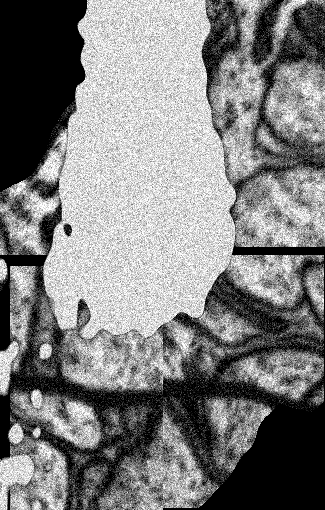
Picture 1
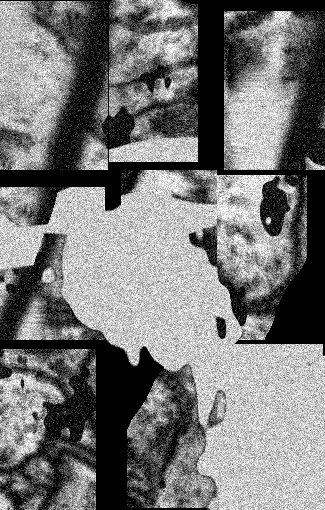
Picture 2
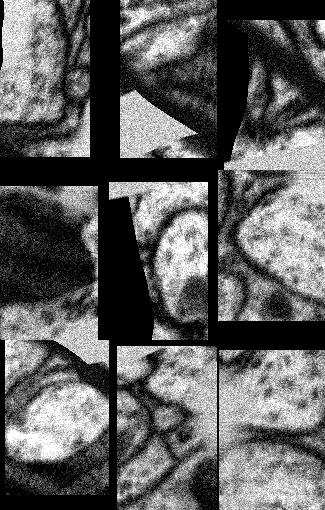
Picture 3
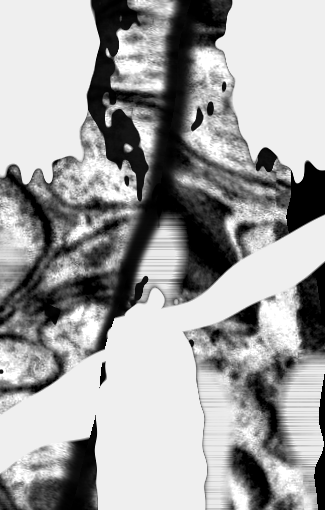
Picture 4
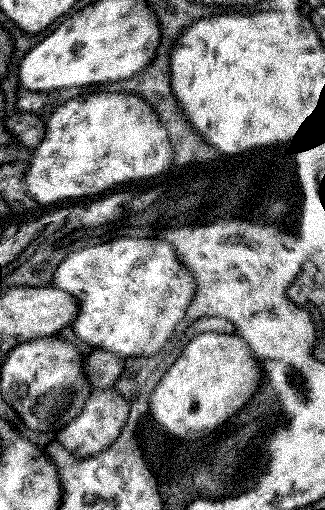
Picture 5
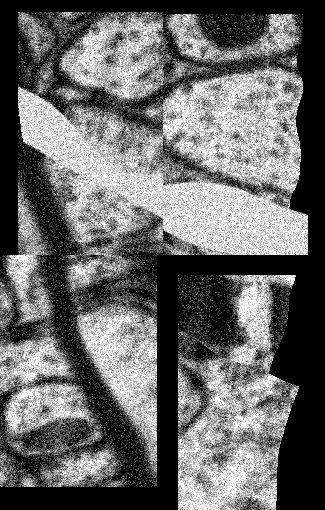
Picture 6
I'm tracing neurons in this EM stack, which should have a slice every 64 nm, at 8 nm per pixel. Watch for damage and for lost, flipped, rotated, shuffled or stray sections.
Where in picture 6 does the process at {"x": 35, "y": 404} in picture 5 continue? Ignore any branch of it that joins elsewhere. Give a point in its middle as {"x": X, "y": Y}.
{"x": 56, "y": 416}

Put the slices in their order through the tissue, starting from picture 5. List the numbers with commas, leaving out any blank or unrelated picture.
5, 1, 4, 3, 2, 6

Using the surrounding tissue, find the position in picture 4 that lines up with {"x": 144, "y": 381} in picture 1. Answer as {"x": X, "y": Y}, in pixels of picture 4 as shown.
{"x": 96, "y": 166}

